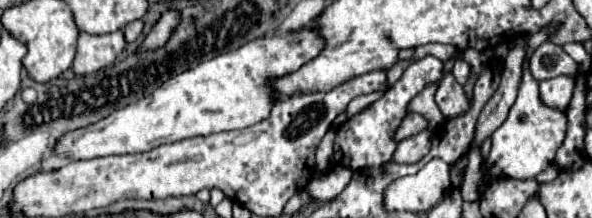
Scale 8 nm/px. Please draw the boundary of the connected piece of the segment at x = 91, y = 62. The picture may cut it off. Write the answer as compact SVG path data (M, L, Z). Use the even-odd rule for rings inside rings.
M115 31L107 35L81 33L77 41L77 53L73 59L73 71L79 75L99 71L111 65L115 57L123 51L123 47L125 47L123 31Z

